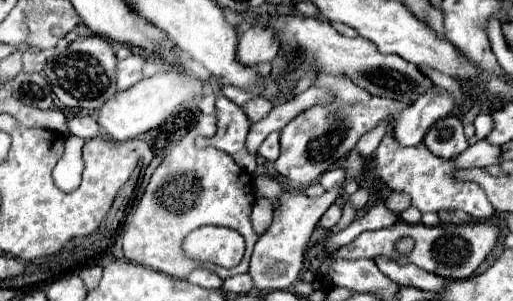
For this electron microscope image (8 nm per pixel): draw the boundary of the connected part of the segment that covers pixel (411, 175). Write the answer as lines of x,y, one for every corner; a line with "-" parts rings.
392,126
386,129
386,137
378,145
378,149
372,153
372,169
368,173
382,179
392,191
404,191
412,197
414,207
422,213
428,211
442,211
442,209
460,209
476,219
488,219
494,215
494,207
490,205
484,189
474,181
458,181
454,179
454,167
452,161
438,159
432,155
426,146
421,143
416,147
398,147
398,143
392,139

